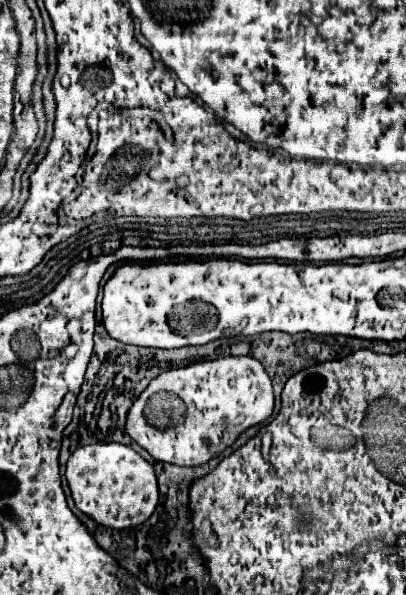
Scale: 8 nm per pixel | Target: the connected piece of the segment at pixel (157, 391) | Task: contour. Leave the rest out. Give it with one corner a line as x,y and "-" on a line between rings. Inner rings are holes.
221,357
157,375
127,413
127,435
157,461
179,467
205,465
231,447
237,437
273,413
273,387
253,357

